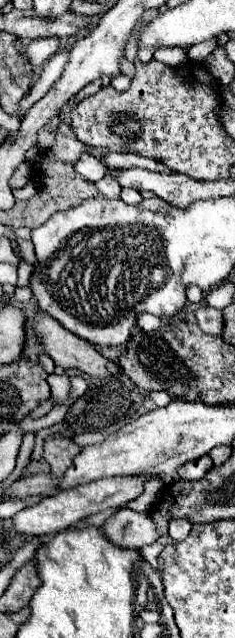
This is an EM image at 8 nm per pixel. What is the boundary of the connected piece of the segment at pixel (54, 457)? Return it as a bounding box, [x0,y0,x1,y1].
[43,439,81,477]

